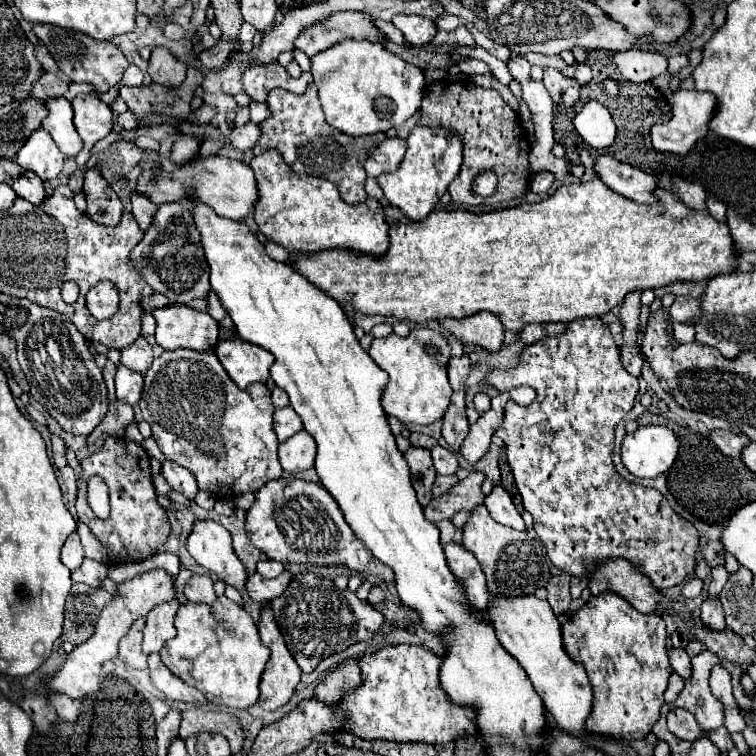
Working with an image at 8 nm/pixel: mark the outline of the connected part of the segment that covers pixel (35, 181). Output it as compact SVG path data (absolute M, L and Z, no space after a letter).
M32 172L16 178L16 182L12 182L10 186L14 188L14 192L20 198L24 198L24 200L28 200L32 204L40 204L46 198L44 182L40 178L36 178L36 174L32 174Z

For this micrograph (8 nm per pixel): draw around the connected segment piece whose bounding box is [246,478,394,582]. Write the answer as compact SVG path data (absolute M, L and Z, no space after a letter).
M278 478L266 482L256 494L252 508L246 512L246 530L256 548L278 562L312 562L312 564L344 564L364 576L380 576L394 582L394 572L388 570L372 552L362 546L352 528L344 520L340 506L324 490L324 486L300 478Z

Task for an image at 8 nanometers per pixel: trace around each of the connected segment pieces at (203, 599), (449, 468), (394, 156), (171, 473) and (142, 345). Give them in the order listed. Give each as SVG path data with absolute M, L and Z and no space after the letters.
M194 574L184 586L184 594L190 602L196 604L212 604L216 600L212 580L206 574Z
M442 446L432 448L432 460L434 460L434 468L438 474L454 474L458 468L458 460L456 460L454 452L450 452Z
M386 138L384 142L380 142L380 146L368 152L368 160L364 163L365 171L368 172L368 176L394 172L402 162L404 152L406 142L402 138Z
M164 462L162 464L162 476L166 478L166 482L170 484L172 490L184 494L188 500L194 500L198 486L196 486L196 478L192 478L190 470L184 470L182 466L176 466L176 462Z
M144 336L136 338L134 344L130 344L128 348L122 350L122 364L128 366L130 370L136 370L140 374L144 374L150 366L152 366L152 348L148 344L148 340Z

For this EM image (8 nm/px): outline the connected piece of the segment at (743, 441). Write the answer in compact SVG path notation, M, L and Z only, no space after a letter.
M712 430L708 440L712 440L716 448L726 456L740 456L742 448L750 442L746 434L736 434L732 430Z

